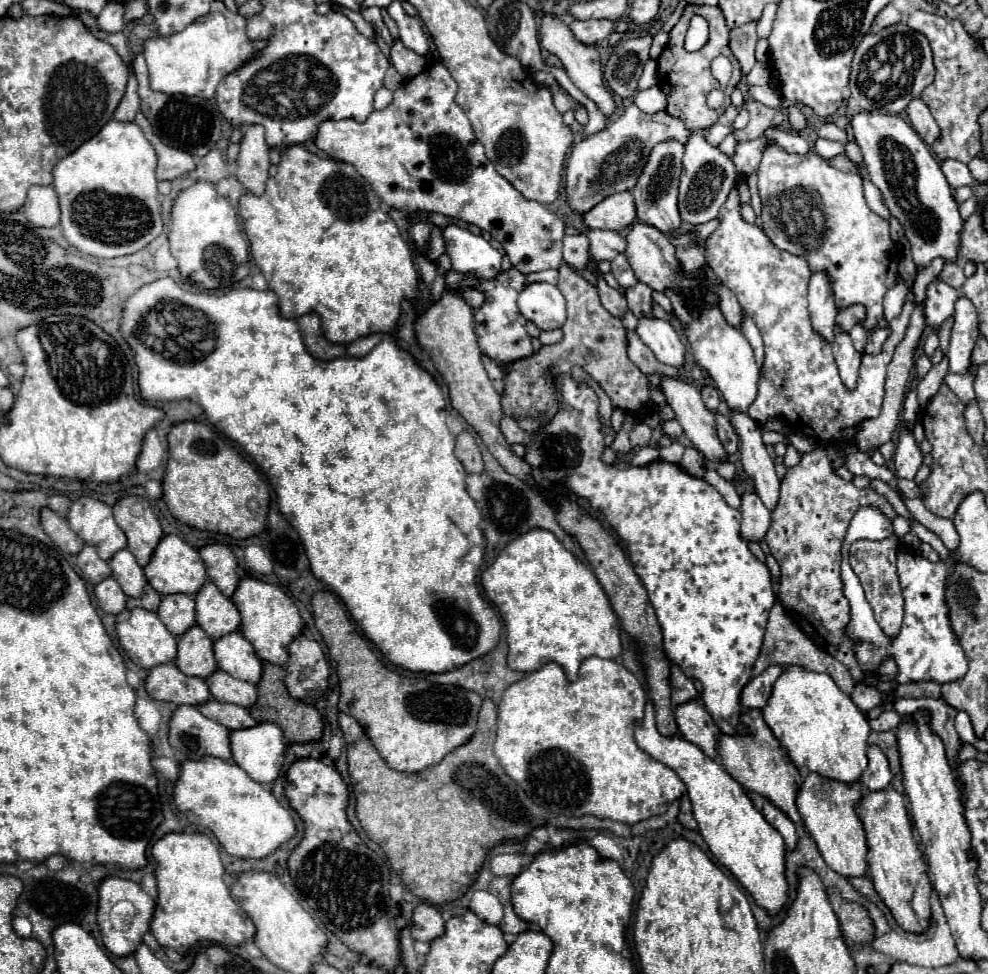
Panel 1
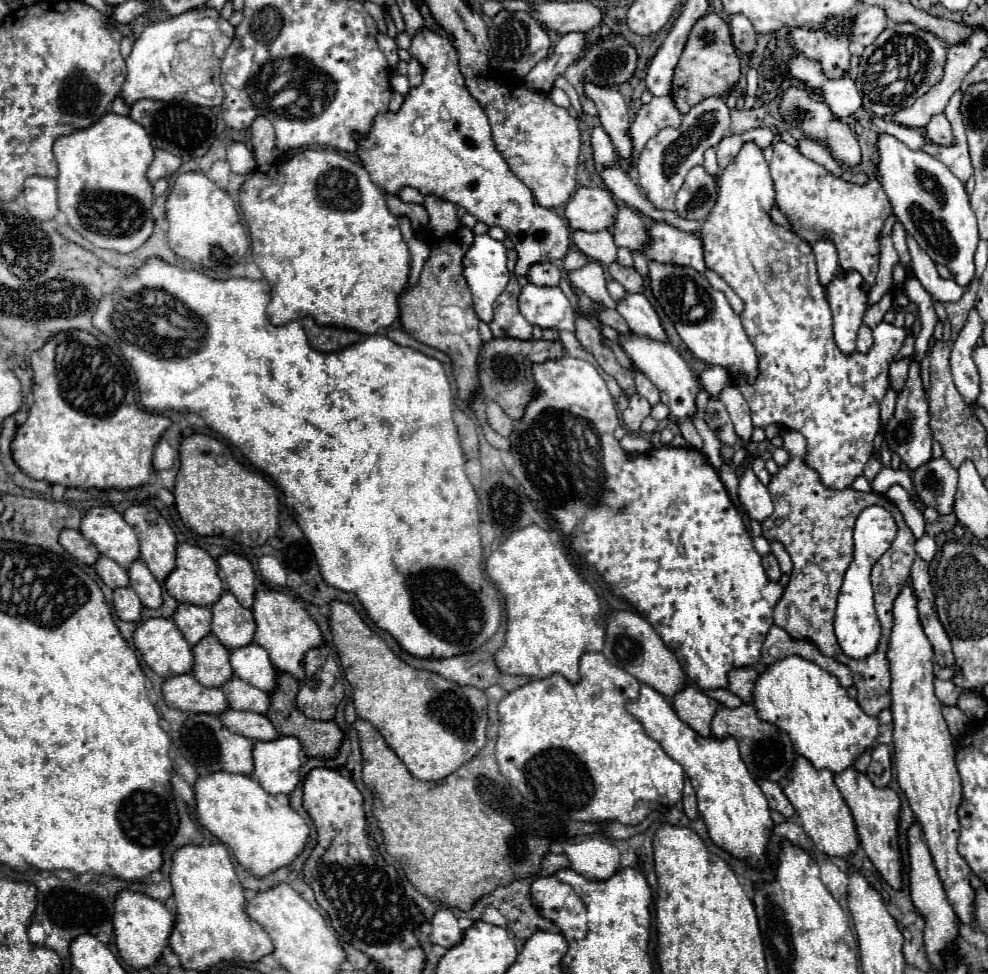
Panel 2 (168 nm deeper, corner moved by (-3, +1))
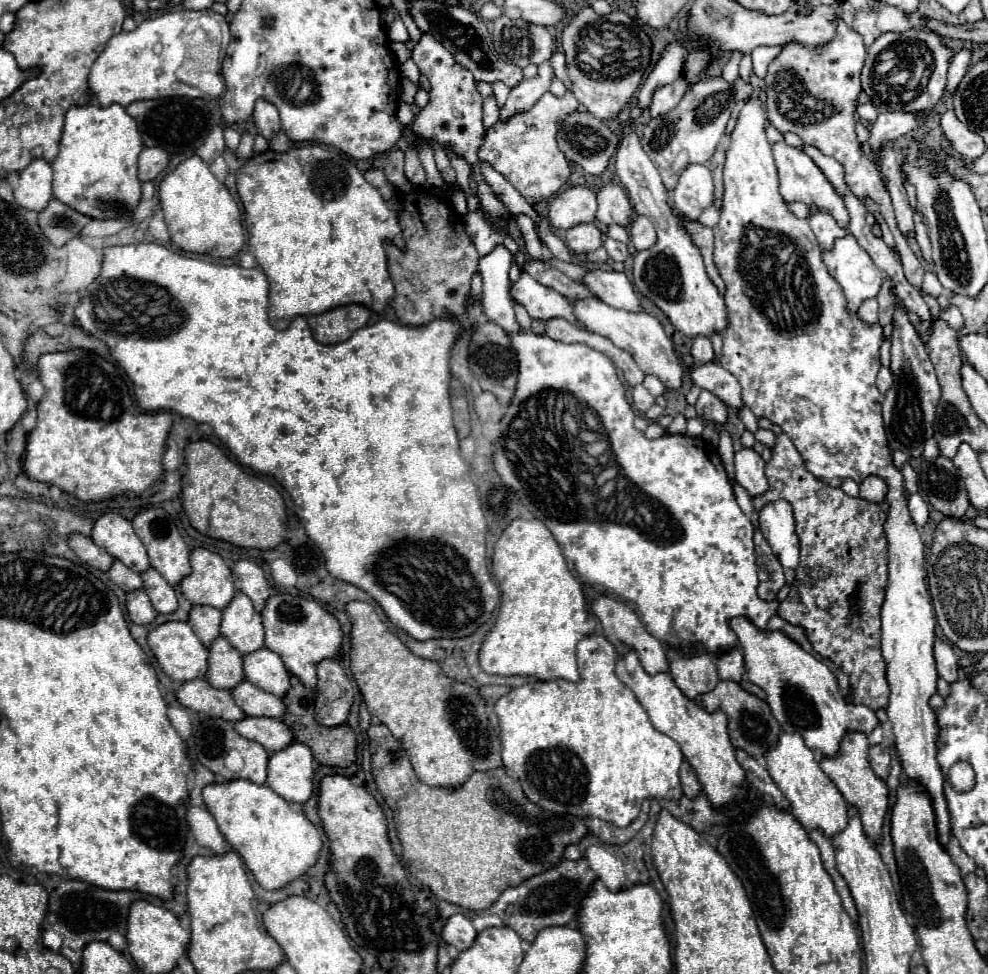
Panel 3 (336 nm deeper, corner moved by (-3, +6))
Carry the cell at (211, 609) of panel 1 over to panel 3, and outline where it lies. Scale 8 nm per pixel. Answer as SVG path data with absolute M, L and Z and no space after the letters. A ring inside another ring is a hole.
M237 592L235 602L223 610L221 636L225 636L243 656L265 646L261 614L255 612L251 600L243 592Z

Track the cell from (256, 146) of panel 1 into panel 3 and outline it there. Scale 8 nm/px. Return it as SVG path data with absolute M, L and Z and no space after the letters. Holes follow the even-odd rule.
M259 98L257 104L255 104L253 120L255 120L255 124L257 124L259 134L261 134L265 140L271 140L271 138L281 130L279 110L277 110L271 102L267 102L267 100L263 100L263 98Z

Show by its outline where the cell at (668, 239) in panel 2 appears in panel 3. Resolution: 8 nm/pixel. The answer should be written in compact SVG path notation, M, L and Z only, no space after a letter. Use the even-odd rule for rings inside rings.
M637 216L631 222L629 234L631 234L633 246L637 250L647 250L655 244L655 228L653 228L653 222L647 216Z

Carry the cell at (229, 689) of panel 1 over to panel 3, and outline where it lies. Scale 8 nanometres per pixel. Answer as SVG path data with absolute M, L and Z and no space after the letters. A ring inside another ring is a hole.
M249 680L241 682L237 688L231 690L237 706L247 714L247 716L257 716L257 718L281 718L285 712L283 700L259 690L253 686Z

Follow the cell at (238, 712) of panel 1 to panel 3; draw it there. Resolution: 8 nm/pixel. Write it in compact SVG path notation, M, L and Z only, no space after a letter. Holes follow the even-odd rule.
M247 716L235 722L235 732L247 740L259 742L269 752L279 752L287 748L295 738L293 730L275 718L253 718Z

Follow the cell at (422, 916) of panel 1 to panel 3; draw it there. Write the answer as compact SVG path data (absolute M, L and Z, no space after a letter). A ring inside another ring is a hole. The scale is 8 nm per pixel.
M455 914L455 916L451 916L451 918L447 920L447 924L445 924L441 936L443 936L443 940L445 940L447 944L451 944L451 946L455 946L459 952L463 952L463 950L467 950L467 948L475 942L477 930L473 928L473 924L471 924L469 918L465 918L463 914Z

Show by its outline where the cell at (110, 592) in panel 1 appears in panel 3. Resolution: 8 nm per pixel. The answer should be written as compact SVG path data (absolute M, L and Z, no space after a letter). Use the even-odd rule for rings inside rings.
M135 590L127 594L127 610L129 610L129 618L135 624L151 624L157 618L157 610L153 608L149 596L143 590Z

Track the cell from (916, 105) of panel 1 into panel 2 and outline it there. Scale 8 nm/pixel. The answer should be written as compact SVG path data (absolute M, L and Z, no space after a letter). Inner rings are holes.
M943 113L931 117L931 121L925 127L925 133L927 133L929 141L933 141L937 145L951 145L951 141L953 141L949 121L947 121L947 117Z

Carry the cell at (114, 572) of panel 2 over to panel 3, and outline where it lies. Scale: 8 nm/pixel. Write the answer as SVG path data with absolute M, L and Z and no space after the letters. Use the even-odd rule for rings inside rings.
M119 560L113 562L113 566L111 566L111 570L107 574L125 592L133 592L133 590L141 590L143 588L141 576L137 572L133 572L131 568L123 566L123 562L119 562Z

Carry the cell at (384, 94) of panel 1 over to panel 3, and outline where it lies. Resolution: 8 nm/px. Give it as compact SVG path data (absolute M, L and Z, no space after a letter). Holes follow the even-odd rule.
M401 102L399 108L397 108L397 118L399 118L399 122L407 126L409 122L413 122L413 116L415 116L415 108L409 106L409 104L405 104L405 102Z

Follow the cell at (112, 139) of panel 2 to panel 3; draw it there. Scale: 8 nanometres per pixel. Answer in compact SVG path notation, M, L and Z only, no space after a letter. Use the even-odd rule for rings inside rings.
M71 106L65 114L59 154L51 162L51 194L81 214L91 214L95 220L105 214L127 218L141 198L141 182L137 178L137 156L141 150L143 140L135 120L123 106Z

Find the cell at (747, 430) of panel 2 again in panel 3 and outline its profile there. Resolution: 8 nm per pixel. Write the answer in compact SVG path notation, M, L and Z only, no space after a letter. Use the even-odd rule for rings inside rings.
M685 354L683 366L687 368L687 374L695 382L695 386L713 392L717 398L721 398L727 406L731 406L735 410L739 410L743 406L737 378L733 374L729 374L727 370L723 370L723 366L719 362L697 364L691 354Z

